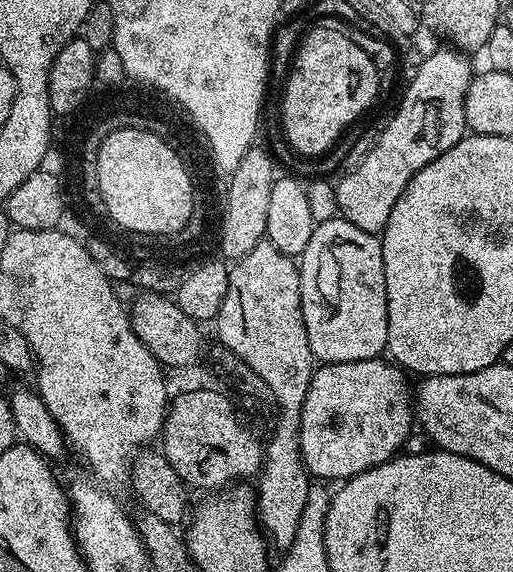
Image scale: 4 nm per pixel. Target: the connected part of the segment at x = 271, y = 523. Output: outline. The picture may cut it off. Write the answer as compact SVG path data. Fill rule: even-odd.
M261 241L240 259L231 264L228 273L226 301L222 301L222 309L214 320L216 331L220 334L219 342L226 350L232 350L242 361L258 373L263 381L270 385L277 406L283 411L292 413L292 423L276 422L270 441L265 444L265 458L261 466L256 484L257 518L261 530L269 542L280 551L288 549L294 541L298 520L306 505L312 481L304 467L300 453L301 411L305 395L310 389L310 381L314 370L314 360L310 341L306 333L306 325L302 317L302 301L300 300L300 268L293 256L282 253L273 243Z

